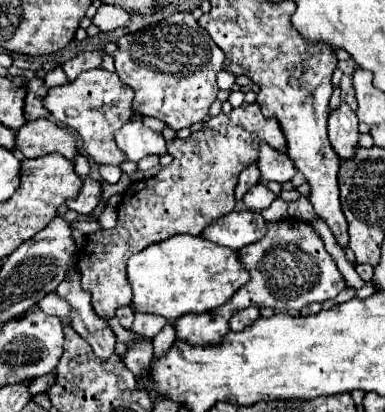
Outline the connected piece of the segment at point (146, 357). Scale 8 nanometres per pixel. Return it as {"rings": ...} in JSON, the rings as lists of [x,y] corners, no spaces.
{"rings":[[[138,339],[128,343],[128,353],[124,355],[126,367],[140,379],[150,371],[152,365],[152,343]]]}

